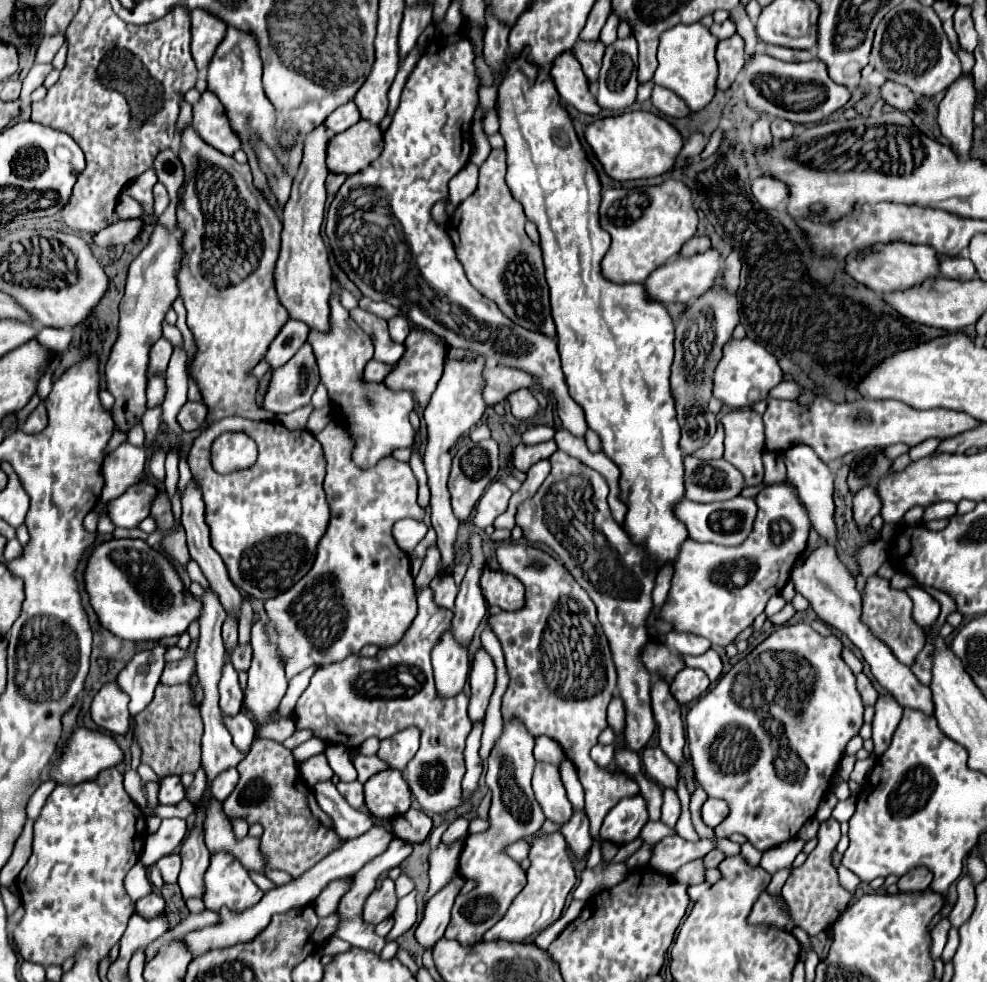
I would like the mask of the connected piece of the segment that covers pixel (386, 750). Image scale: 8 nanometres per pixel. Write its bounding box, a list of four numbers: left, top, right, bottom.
[377,726,421,772]

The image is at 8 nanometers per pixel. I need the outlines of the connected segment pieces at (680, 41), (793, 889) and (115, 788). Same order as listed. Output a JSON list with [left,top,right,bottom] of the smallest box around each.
[[653,22,719,112],[781,818,855,936],[13,768,145,966]]

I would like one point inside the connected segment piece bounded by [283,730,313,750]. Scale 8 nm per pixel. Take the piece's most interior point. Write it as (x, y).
(298, 737)

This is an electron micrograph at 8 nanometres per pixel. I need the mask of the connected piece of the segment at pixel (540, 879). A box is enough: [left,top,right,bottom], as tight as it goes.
[483,832,575,942]

